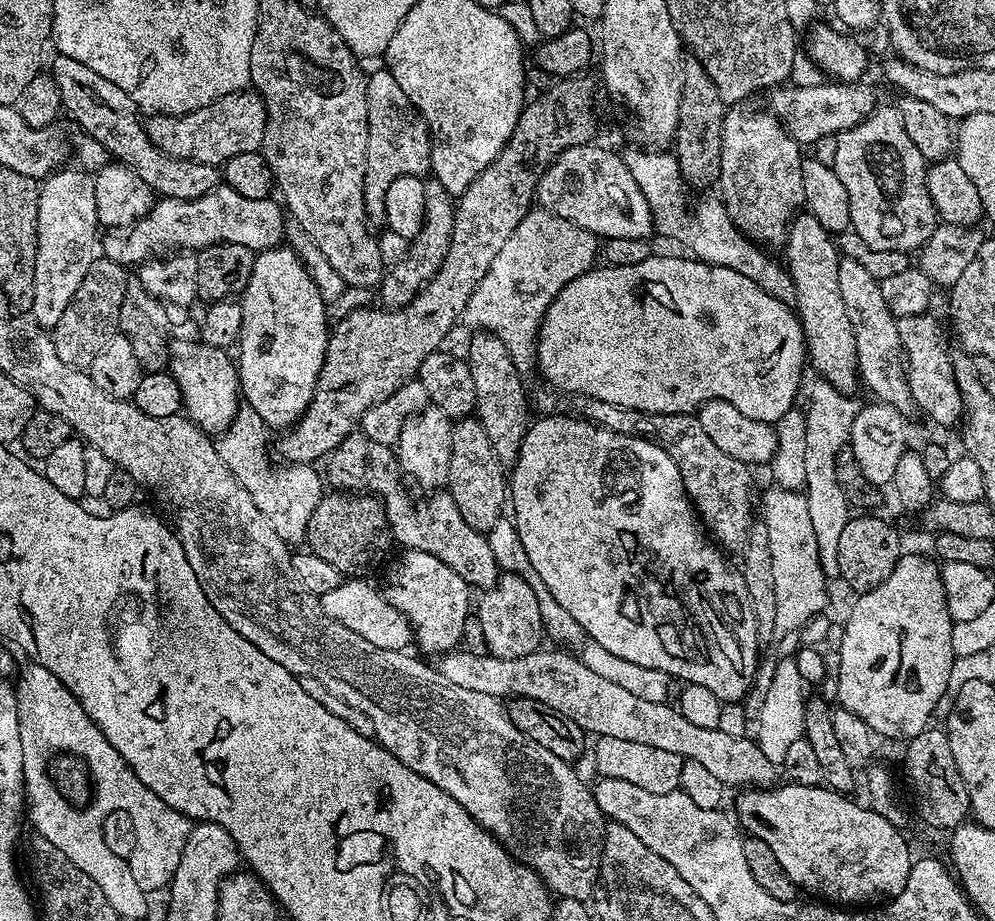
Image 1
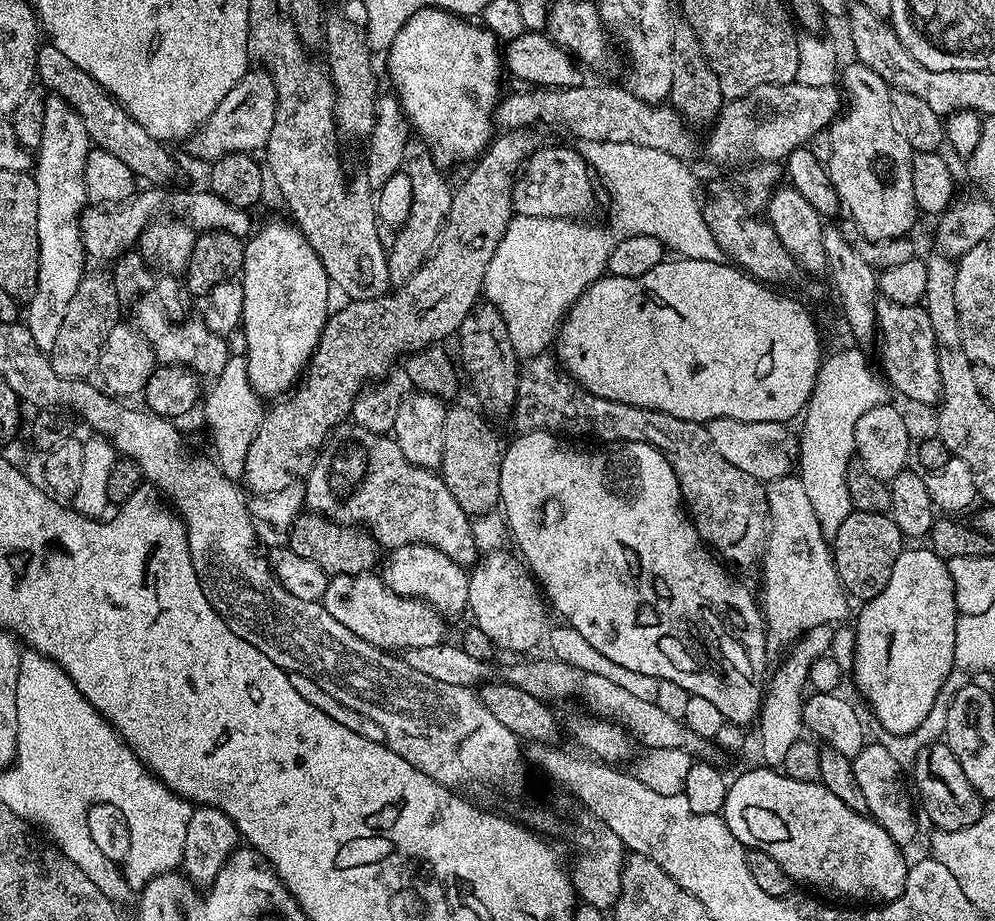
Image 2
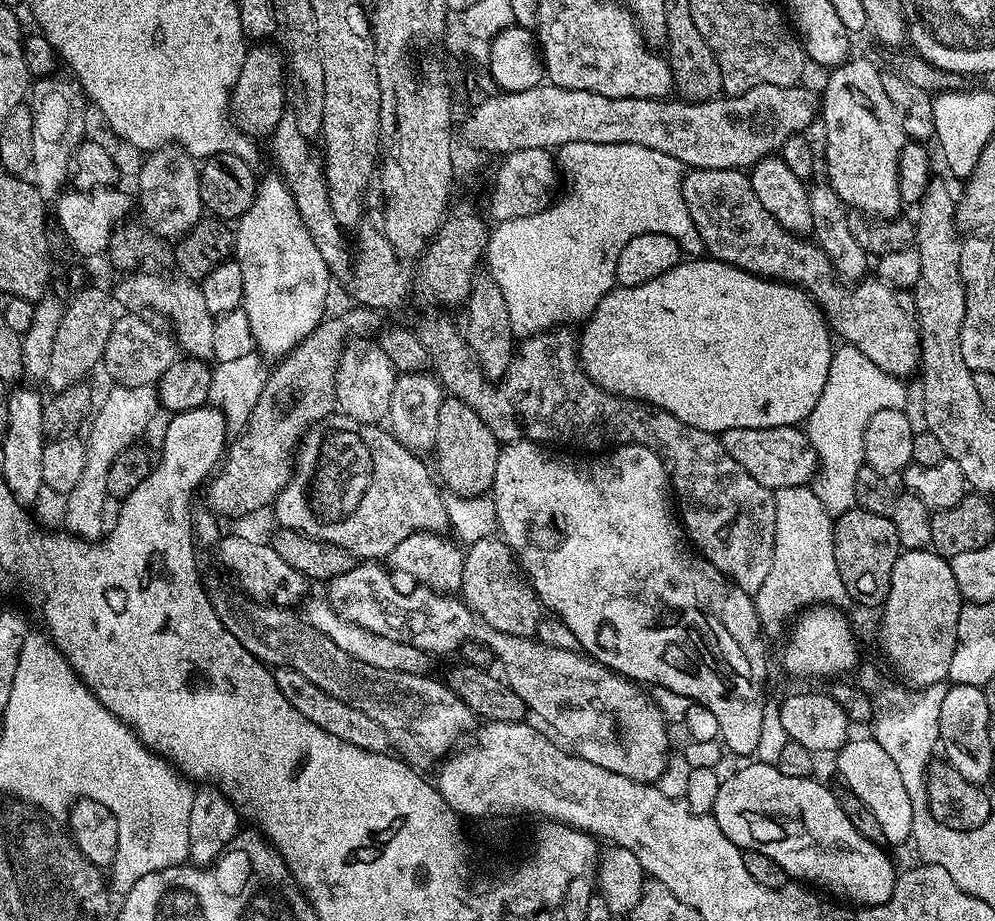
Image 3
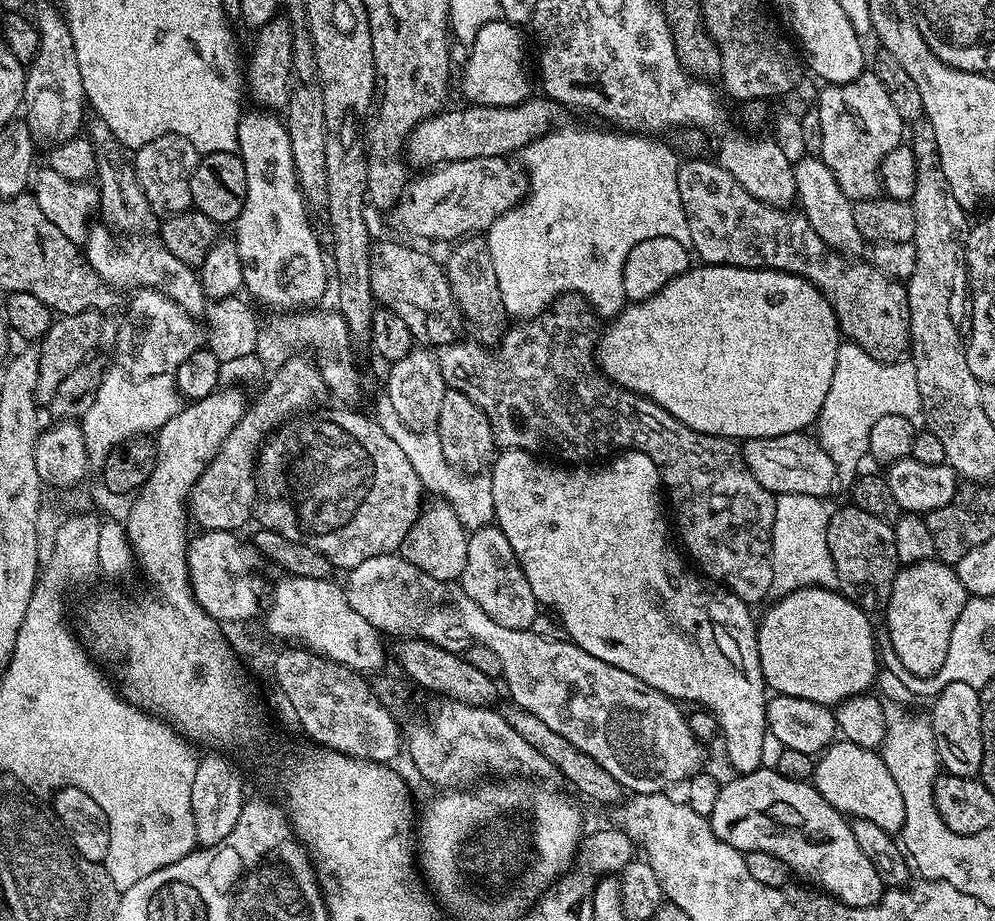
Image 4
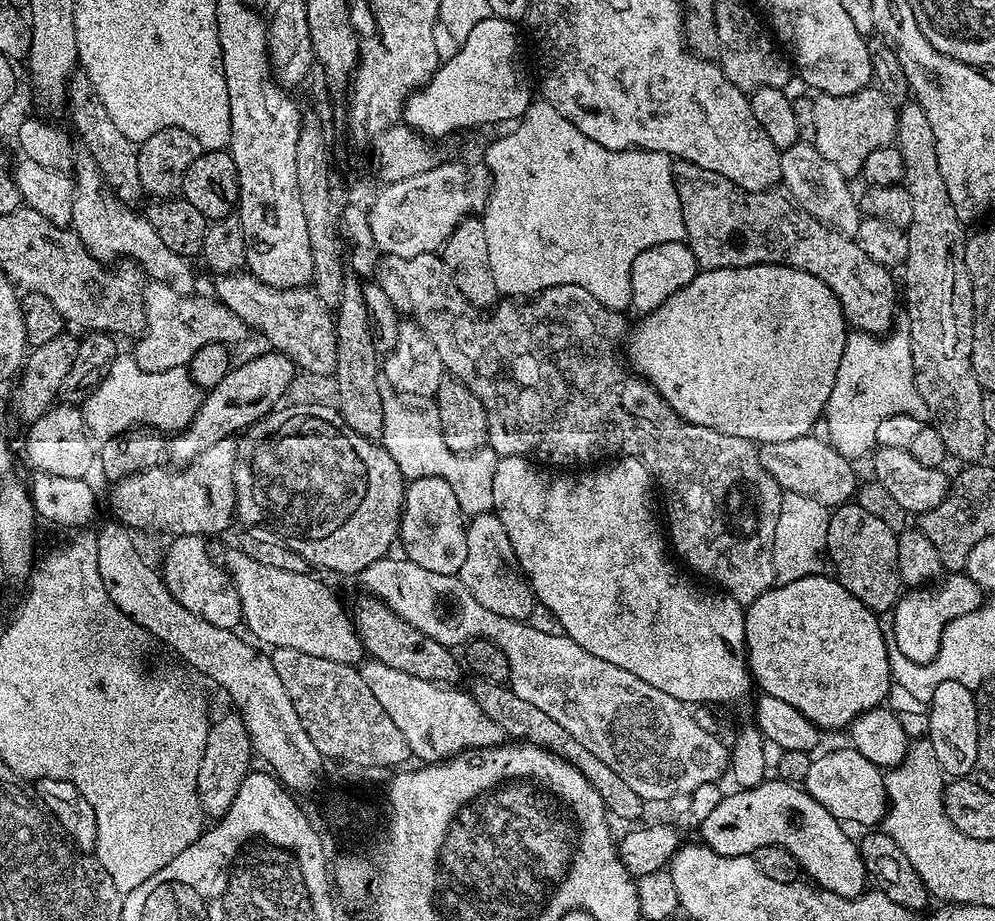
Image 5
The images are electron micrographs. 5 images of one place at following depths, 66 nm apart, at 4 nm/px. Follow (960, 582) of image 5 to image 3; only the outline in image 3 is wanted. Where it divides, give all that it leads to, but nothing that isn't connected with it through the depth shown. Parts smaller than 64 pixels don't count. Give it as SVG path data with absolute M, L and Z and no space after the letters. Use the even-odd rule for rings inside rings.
M922 548L901 551L894 562L890 594L879 615L880 644L905 685L919 690L948 680L961 607L958 582L954 582L951 563L945 557Z

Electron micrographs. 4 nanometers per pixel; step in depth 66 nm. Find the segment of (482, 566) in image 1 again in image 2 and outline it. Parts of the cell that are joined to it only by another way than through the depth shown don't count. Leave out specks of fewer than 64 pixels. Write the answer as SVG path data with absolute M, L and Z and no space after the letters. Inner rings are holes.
M354 422L345 423L328 437L328 443L320 449L303 487L309 513L324 516L335 524L363 526L370 530L381 549L391 550L407 544L429 544L442 550L446 558L458 562L466 570L477 563L478 547L474 542L470 517L462 510L462 506L458 506L458 502L454 502L454 494L450 494L443 475L431 468L411 464L391 435L371 432Z

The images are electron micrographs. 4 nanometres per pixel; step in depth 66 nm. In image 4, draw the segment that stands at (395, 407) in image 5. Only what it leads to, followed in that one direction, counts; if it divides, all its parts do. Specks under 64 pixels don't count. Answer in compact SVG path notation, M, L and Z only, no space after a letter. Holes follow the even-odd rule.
M380 398L377 402L376 412L375 415L382 430L386 430L386 434L390 434L394 442L398 442L398 447L402 450L402 454L406 454L410 466L414 466L414 474L418 474L421 484L429 493L435 494L449 504L454 514L458 514L458 522L462 522L464 528L469 530L487 528L495 521L491 475L469 474L457 468L456 465L446 462L446 454L442 454L442 442L435 431L416 432L410 426L403 424L398 414L394 414L394 406L390 406L386 398Z

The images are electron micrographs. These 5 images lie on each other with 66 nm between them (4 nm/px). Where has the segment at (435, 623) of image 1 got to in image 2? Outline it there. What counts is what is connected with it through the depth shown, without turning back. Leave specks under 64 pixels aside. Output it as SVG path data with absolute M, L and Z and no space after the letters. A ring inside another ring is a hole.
M407 544L391 549L387 556L388 565L382 571L382 579L394 594L431 604L432 609L444 618L456 616L467 609L469 573L458 562L446 558L442 550L429 544Z

